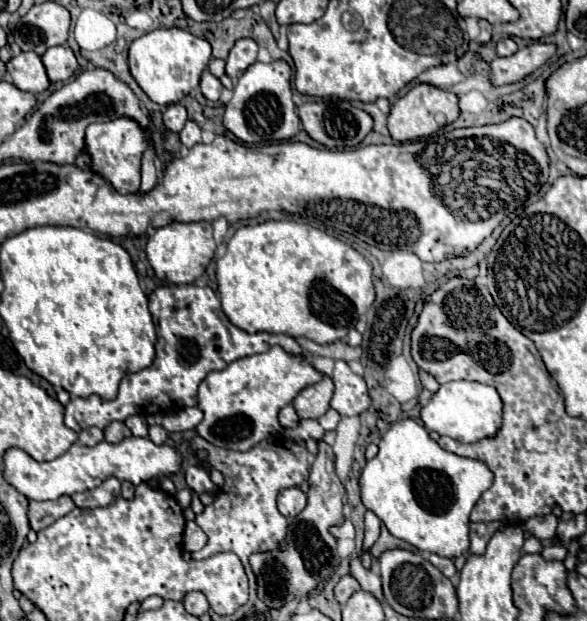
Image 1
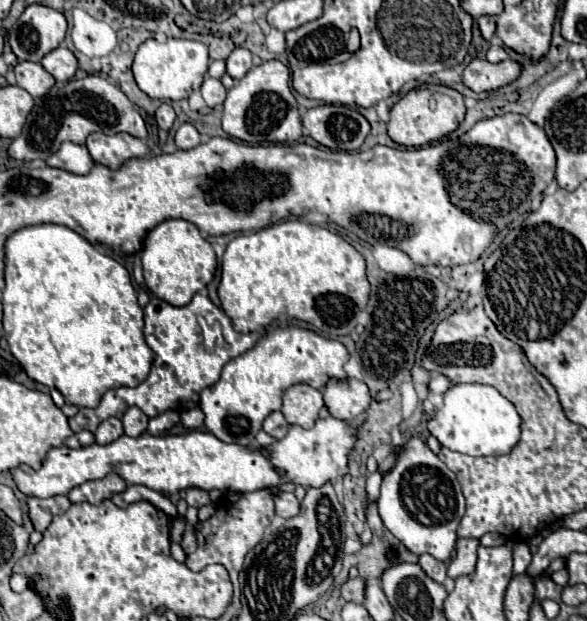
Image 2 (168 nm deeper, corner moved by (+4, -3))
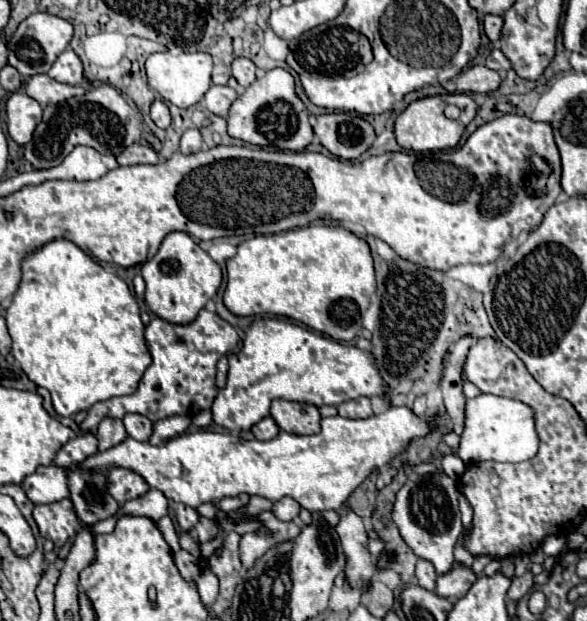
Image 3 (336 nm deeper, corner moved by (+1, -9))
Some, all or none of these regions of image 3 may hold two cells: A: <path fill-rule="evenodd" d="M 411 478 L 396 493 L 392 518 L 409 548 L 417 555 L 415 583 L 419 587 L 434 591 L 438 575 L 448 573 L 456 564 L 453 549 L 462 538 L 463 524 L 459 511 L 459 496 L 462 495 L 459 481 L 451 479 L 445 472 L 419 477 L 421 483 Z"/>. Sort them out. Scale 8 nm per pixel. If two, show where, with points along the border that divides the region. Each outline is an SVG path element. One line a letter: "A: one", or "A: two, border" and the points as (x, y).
A: two, border (418, 558), (428, 560), (434, 567), (437, 576)

